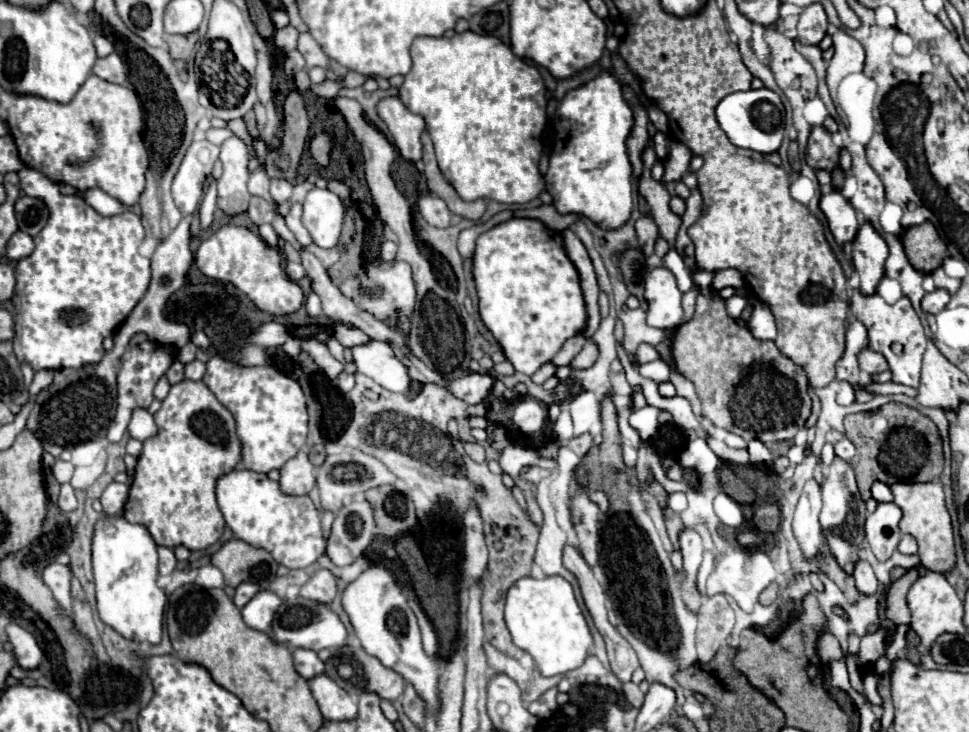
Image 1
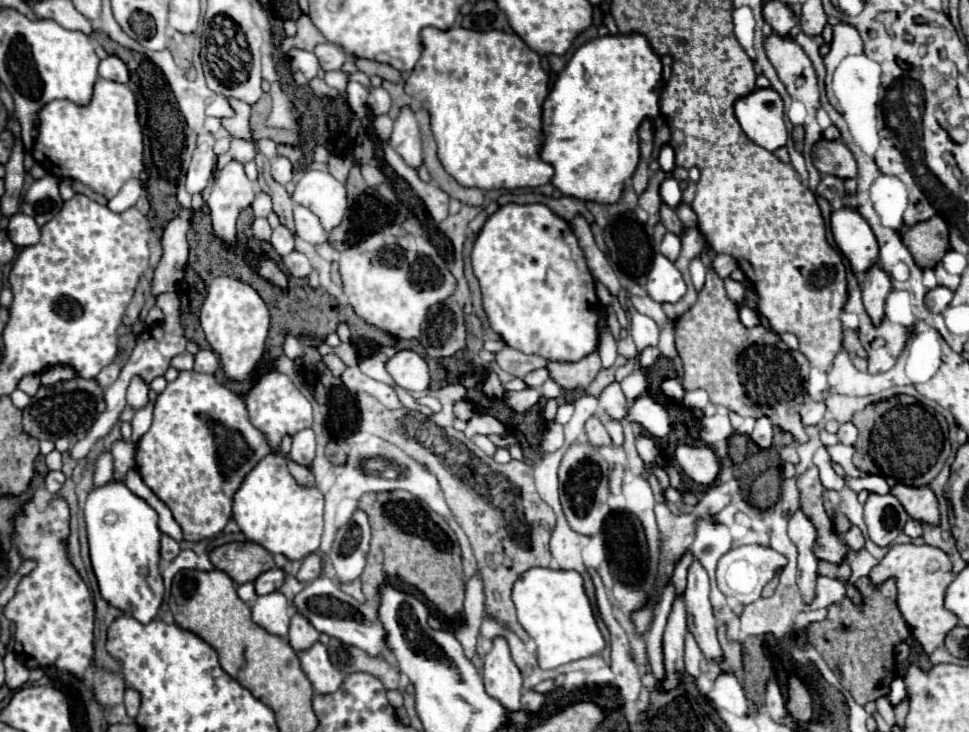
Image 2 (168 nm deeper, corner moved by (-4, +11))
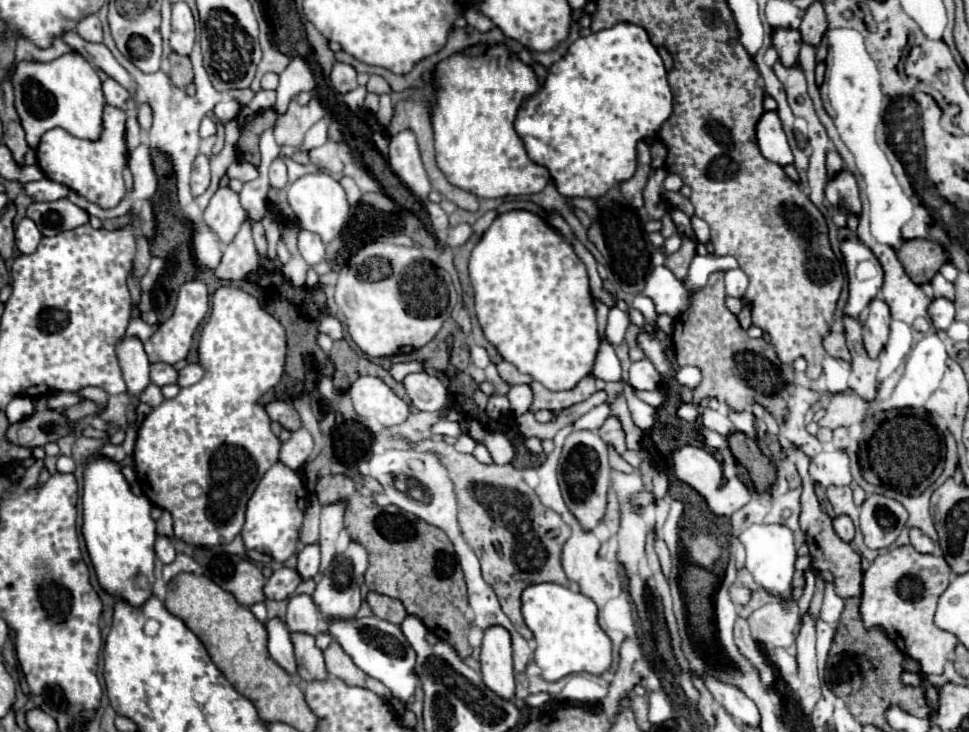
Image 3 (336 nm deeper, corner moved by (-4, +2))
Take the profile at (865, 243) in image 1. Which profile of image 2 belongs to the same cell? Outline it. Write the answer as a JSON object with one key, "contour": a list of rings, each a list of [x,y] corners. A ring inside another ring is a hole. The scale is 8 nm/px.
{"contour":[[[878,263],[872,265],[864,275],[862,301],[864,301],[868,315],[872,317],[874,325],[880,325],[880,321],[884,317],[884,299],[890,289],[892,289],[892,285],[890,285],[888,273]]]}

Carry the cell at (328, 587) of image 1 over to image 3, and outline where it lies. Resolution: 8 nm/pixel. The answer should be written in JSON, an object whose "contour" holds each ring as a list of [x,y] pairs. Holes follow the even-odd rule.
{"contour":[[[306,544],[298,552],[298,572],[304,580],[314,578],[318,574],[318,564],[320,564],[320,546],[318,544]]]}

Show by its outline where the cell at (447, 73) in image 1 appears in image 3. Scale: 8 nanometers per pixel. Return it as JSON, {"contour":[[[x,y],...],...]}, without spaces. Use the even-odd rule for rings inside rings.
{"contour":[[[472,46],[440,62],[436,68],[436,82],[440,82],[440,94],[436,94],[436,114],[432,114],[434,146],[436,164],[444,172],[446,180],[478,198],[504,198],[542,192],[550,180],[550,174],[544,166],[538,166],[528,158],[524,144],[514,130],[514,118],[520,102],[538,90],[534,70],[520,62],[504,46]]]}

